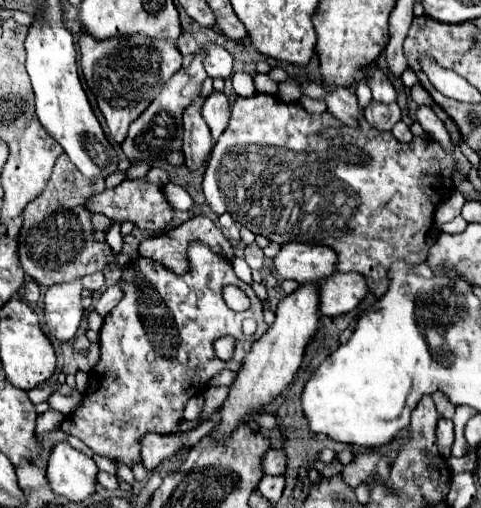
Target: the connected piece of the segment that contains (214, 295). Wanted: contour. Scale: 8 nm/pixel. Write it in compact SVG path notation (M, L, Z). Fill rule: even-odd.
M193 243L189 247L189 259L191 259L191 271L187 275L175 275L171 269L149 261L149 259L137 259L127 271L131 273L129 281L121 279L121 287L125 297L111 309L111 313L105 317L105 323L99 331L99 347L101 347L101 359L97 365L89 371L89 385L87 393L83 397L83 403L79 409L75 409L71 415L67 415L61 423L61 431L65 435L79 437L87 447L91 447L97 455L107 457L115 463L125 463L127 467L133 467L135 463L141 463L141 445L139 439L147 433L159 433L159 435L171 435L179 433L179 423L183 419L183 407L193 395L203 395L209 387L209 381L223 369L239 371L243 365L243 359L247 351L251 349L253 341L257 341L265 331L267 325L263 321L263 307L257 295L253 293L251 285L237 279L233 273L233 267L227 259L211 253L209 247L203 243ZM223 285L237 285L241 287L249 299L251 307L243 313L231 311L223 297L221 289ZM243 319L257 319L257 331L253 337L247 337L241 331ZM219 337L235 337L235 353L231 361L221 361L215 355L213 343Z

